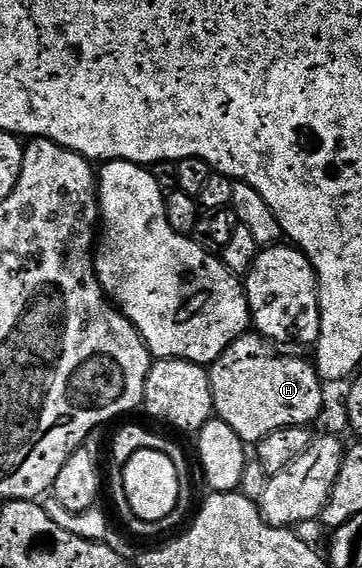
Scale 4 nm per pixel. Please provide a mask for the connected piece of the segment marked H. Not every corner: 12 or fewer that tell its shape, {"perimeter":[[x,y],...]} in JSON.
{"perimeter":[[235,337],[208,368],[215,415],[248,446],[315,425],[317,365]]}

